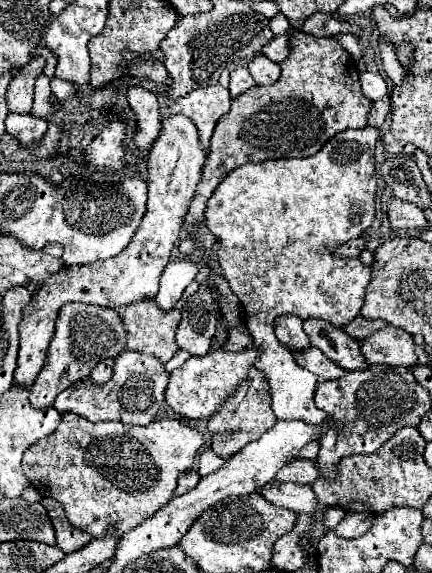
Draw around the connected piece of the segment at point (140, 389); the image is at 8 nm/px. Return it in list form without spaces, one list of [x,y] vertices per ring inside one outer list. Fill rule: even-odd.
[[[123,351],[115,359],[113,377],[105,385],[93,385],[89,379],[81,379],[75,387],[65,389],[57,395],[53,407],[59,413],[75,413],[85,417],[87,421],[123,421],[133,425],[147,425],[155,421],[163,401],[165,401],[165,387],[169,383],[169,373],[165,365],[157,361],[157,357],[137,353],[137,351]]]

